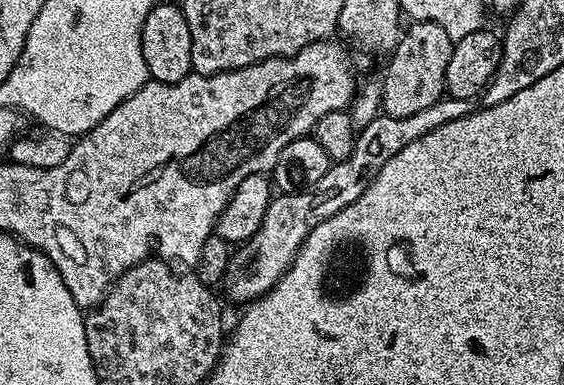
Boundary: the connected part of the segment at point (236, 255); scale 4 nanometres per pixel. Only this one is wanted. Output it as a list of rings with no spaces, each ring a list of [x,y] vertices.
[[[445,95],[437,103],[416,111],[414,115],[380,115],[362,126],[358,130],[349,159],[334,162],[325,179],[318,181],[310,191],[272,196],[269,211],[265,211],[265,219],[261,219],[261,227],[232,252],[227,273],[221,282],[221,289],[227,292],[226,300],[250,303],[269,292],[291,265],[309,231],[313,231],[317,223],[349,207],[349,203],[361,199],[365,187],[373,183],[377,171],[381,171],[381,167],[385,167],[385,163],[389,163],[389,159],[393,159],[393,155],[401,151],[401,147],[409,147],[413,139],[421,139],[421,135],[429,135],[429,131],[445,127],[445,123],[453,123],[453,119],[461,119],[472,111],[471,101],[457,101],[454,97]]]

